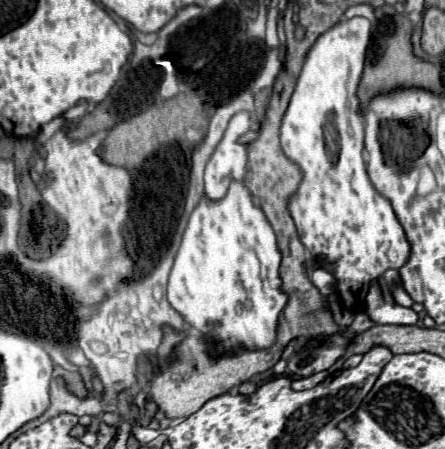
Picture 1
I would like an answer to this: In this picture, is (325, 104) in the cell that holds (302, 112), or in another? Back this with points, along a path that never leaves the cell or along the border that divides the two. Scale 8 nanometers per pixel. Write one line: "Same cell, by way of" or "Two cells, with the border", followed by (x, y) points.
Same cell, by way of (313, 106)

